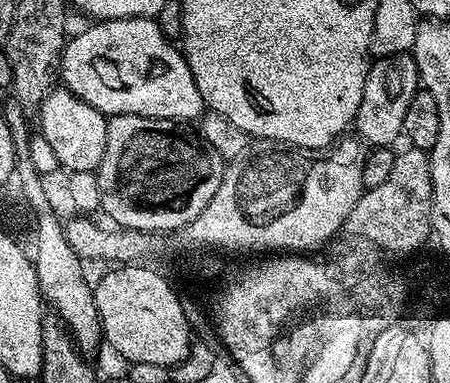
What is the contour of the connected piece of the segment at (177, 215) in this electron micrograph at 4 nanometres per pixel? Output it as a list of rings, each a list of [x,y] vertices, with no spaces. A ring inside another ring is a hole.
[[[113,115],[107,120],[105,153],[97,174],[101,185],[101,211],[116,227],[142,231],[178,231],[191,223],[209,201],[223,180],[225,161],[213,145],[209,145],[194,130],[186,131],[174,119],[150,119],[140,115]]]

